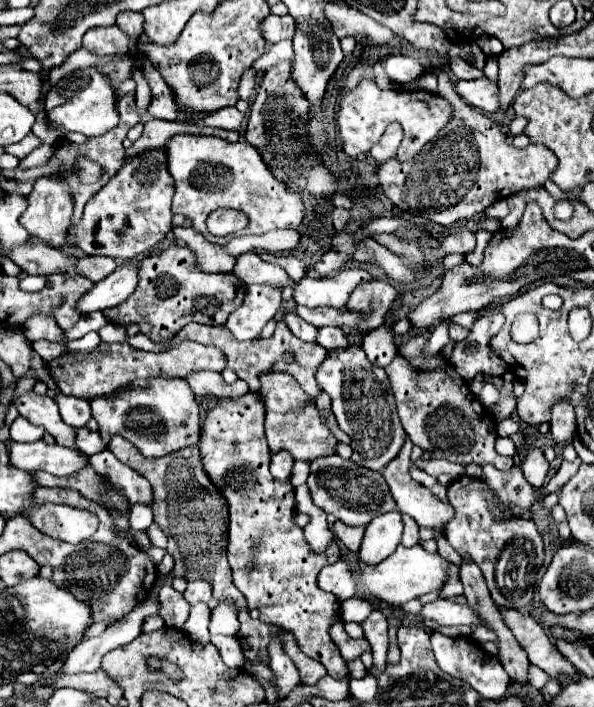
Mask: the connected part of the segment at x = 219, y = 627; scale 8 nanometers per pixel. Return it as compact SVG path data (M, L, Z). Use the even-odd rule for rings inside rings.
M222 600L218 606L212 610L212 620L210 620L210 634L226 634L226 636L236 636L240 632L240 620L238 620L238 608L236 604Z

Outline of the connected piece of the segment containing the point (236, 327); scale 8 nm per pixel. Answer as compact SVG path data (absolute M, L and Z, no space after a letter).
M260 284L248 286L248 294L244 298L244 304L228 316L226 328L240 342L258 338L262 328L278 312L278 308L282 304L280 294L282 294L280 288L260 286Z

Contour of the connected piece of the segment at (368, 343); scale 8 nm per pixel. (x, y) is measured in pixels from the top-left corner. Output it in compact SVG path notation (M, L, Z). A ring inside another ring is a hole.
M388 318L388 322L382 328L370 332L362 342L362 348L368 356L368 360L374 360L374 364L380 364L384 368L392 362L394 354L398 352L396 346L392 344L390 328L392 328L392 318Z

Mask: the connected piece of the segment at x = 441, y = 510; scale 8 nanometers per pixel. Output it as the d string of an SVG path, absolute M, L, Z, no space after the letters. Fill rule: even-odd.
M406 438L400 454L382 470L382 476L396 500L396 506L402 514L412 516L418 526L434 528L446 524L454 516L454 508L450 504L442 504L428 488L412 480L408 474L412 440Z

